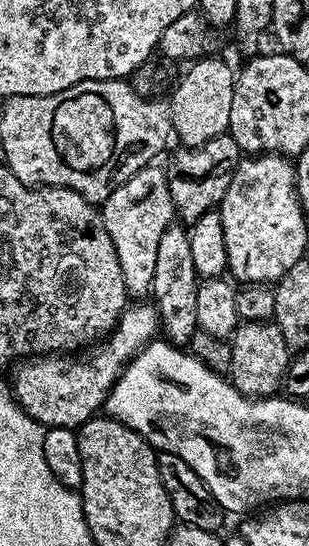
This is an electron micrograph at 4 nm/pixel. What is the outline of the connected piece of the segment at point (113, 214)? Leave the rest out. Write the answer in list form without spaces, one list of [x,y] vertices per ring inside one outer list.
[[[151,165],[132,173],[132,177],[124,181],[124,185],[117,187],[106,198],[100,210],[104,228],[107,229],[112,245],[115,246],[116,257],[119,258],[127,294],[130,297],[149,296],[160,237],[176,217],[165,170],[161,166],[158,168],[158,165]]]

